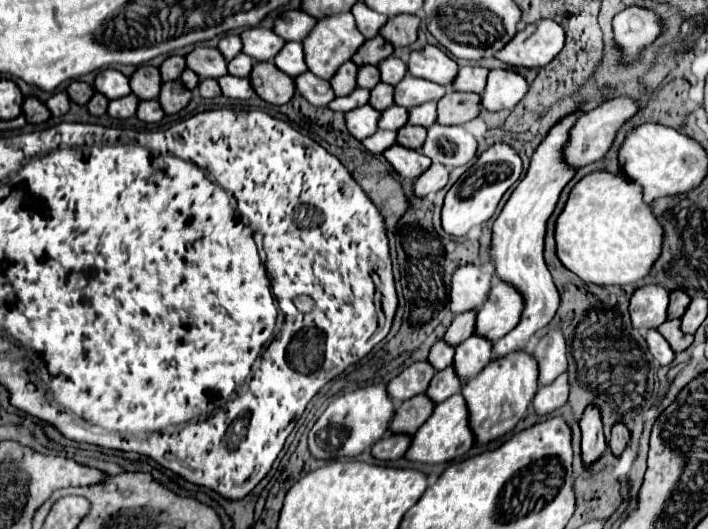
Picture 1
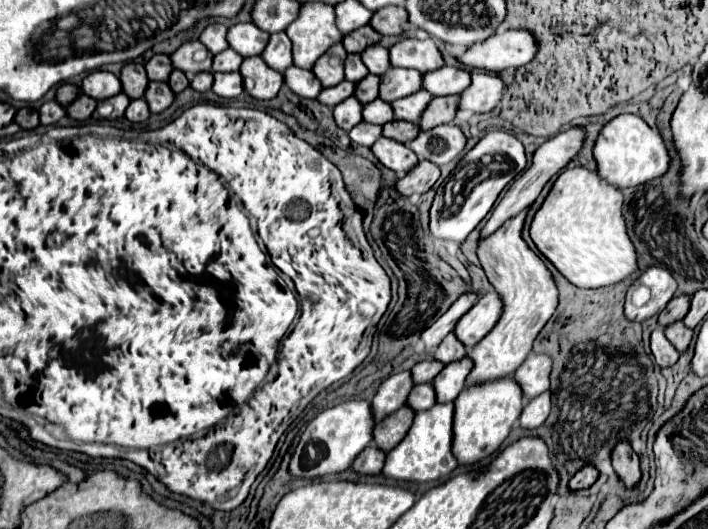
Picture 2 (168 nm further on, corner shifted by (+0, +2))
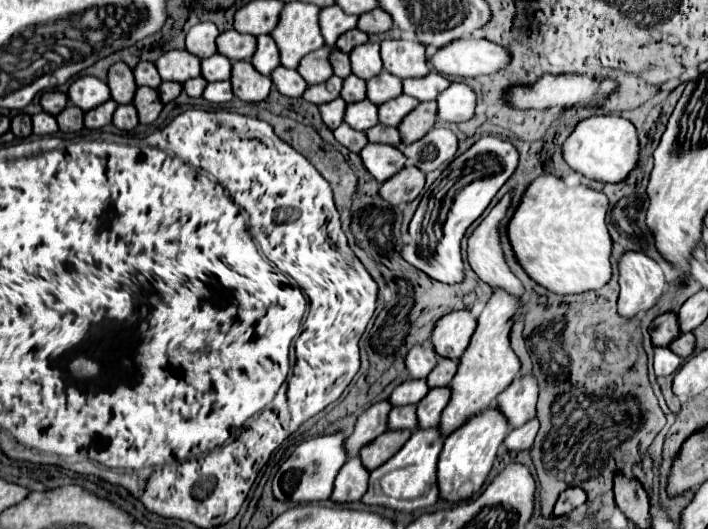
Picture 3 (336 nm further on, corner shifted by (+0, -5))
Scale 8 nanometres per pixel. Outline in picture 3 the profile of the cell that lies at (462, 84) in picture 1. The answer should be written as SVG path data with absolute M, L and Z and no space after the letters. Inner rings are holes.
M430 70L428 76L422 78L404 78L402 86L404 86L404 94L424 102L424 100L436 100L436 96L450 86L450 80L446 80L436 70Z

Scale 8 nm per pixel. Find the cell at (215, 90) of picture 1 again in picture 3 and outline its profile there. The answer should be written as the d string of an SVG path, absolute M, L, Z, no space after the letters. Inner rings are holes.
M198 76L198 78L192 78L192 80L184 82L182 88L184 88L184 92L186 92L190 98L198 98L198 96L202 96L206 84L208 84L208 82L206 82L202 76Z

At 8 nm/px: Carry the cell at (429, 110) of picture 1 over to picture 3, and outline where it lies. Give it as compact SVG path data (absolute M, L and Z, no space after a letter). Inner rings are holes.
M406 94L396 96L396 100L388 100L388 104L378 104L380 124L384 124L384 126L398 126L400 120L412 108L416 108L416 104L418 104L418 100L414 100L412 96L406 96Z

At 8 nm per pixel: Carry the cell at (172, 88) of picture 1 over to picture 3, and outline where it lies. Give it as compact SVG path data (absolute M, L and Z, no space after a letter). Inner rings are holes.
M146 86L136 90L132 102L138 110L138 122L140 124L152 124L162 110L162 102L158 98L158 92L152 88L146 88Z

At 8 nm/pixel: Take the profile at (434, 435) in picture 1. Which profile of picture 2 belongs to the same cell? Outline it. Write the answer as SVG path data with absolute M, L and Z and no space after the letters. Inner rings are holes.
M436 403L432 409L416 413L408 435L388 453L382 473L392 479L418 481L418 483L446 477L458 465L452 453L452 439L454 439L452 417L454 417L454 403Z

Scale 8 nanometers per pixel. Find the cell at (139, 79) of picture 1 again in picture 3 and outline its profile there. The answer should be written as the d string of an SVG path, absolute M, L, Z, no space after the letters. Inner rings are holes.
M116 62L108 68L108 80L106 80L108 88L110 88L110 98L116 100L118 104L128 104L132 102L132 96L136 92L136 82L134 82L134 74L132 68L126 66L124 62Z

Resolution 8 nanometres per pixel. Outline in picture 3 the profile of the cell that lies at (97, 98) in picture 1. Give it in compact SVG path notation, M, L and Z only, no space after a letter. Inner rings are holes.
M68 104L56 116L56 122L58 122L58 126L60 126L62 132L80 132L84 128L84 112L78 106Z

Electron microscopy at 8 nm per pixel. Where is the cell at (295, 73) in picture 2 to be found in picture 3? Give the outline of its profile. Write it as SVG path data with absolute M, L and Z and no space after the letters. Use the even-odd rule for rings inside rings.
M284 66L274 68L272 74L270 74L270 80L272 80L272 84L278 88L280 94L290 96L290 98L302 96L304 88L308 86L308 84L304 82L304 78L302 78L296 70L288 70L288 68L284 68Z

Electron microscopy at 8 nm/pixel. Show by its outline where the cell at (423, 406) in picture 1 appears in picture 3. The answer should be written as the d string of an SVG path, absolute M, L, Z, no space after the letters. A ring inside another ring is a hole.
M390 430L380 434L376 440L366 444L360 450L360 460L366 470L374 470L382 466L386 460L390 460L402 446L404 442L412 436L410 430Z

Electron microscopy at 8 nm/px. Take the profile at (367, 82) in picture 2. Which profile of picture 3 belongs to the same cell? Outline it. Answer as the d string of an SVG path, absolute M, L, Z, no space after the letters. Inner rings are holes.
M350 74L344 78L344 84L342 84L342 92L340 92L340 98L344 98L344 102L358 102L358 100L364 100L366 98L366 82L360 80L358 76Z

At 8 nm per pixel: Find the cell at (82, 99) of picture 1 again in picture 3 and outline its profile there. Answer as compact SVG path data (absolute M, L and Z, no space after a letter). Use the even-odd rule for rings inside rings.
M44 92L40 98L40 106L44 112L58 116L58 112L68 104L68 96L62 92Z

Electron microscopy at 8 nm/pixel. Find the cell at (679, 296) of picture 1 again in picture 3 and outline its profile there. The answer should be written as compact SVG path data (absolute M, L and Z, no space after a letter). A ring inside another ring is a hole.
M666 312L666 314L658 316L650 326L650 336L652 336L654 346L668 346L672 340L676 340L680 336L676 314Z

